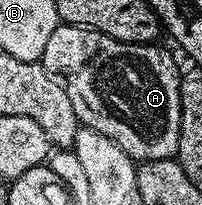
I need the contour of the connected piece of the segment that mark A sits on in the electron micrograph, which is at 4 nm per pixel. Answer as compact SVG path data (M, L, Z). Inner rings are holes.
M60 23L48 38L48 47L44 47L40 63L47 73L57 75L66 86L68 99L72 99L72 107L85 128L94 129L100 135L112 139L116 147L123 149L135 163L141 163L174 157L180 139L180 68L174 62L173 55L160 46L158 43L124 43L95 29Z

